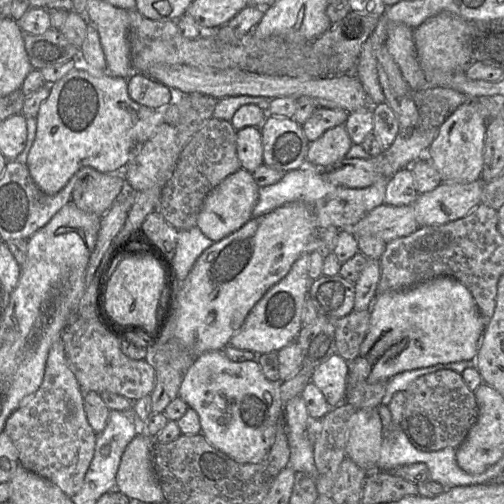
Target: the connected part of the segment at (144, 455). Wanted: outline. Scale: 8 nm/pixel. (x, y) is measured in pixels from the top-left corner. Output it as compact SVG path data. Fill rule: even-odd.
M147 432L136 435L126 446L116 473L116 488L129 499L145 503L162 503L165 497L153 470L154 437Z

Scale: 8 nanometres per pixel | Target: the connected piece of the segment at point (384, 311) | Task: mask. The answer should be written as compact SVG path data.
M440 276L400 291L378 294L370 308L370 325L356 359L349 362L348 381L376 383L409 370L436 364L475 360L487 321L485 321L471 292L459 280Z

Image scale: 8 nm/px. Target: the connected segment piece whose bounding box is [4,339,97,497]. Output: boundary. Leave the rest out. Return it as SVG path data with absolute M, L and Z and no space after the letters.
M61 339L53 342L48 351L41 385L9 415L4 431L16 447L23 468L57 485L69 497L80 490L97 434L87 421L83 391L69 367Z

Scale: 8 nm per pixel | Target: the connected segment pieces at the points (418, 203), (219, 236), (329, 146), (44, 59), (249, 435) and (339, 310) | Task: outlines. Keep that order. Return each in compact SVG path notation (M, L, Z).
M481 179L471 183L442 182L433 191L420 194L413 204L418 224L442 225L464 218L481 203L483 186Z
M240 169L226 177L206 198L197 218L197 226L214 242L218 242L228 235L239 230L250 219L253 218L252 210L257 203L260 187L253 179L252 173Z
M344 125L327 130L320 138L310 142L306 166L323 169L346 158L353 142Z
M55 28L41 35L23 32L23 40L29 62L37 70L72 60L80 50Z
M213 350L197 356L184 373L178 397L194 409L199 417L201 434L215 448L238 463L258 463L269 452L279 421L284 419L284 405L279 384L268 380L257 361L234 362L223 350Z
M321 275L312 280L308 290L317 315L338 320L354 310L355 284L340 275Z

